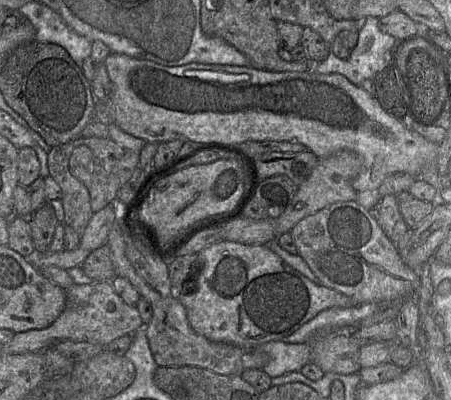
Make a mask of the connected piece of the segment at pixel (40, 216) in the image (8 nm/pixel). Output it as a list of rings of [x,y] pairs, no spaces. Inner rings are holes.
[[[44,203],[27,219],[35,250],[38,252],[47,252],[58,224],[53,207],[48,203]]]

